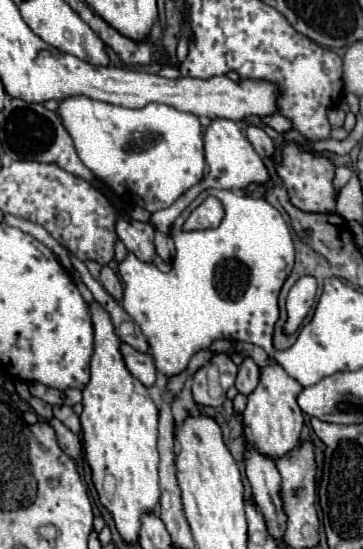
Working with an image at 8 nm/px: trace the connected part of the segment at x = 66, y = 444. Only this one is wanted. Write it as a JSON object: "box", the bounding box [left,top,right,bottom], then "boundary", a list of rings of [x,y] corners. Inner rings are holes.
{"box":[49,418,81,462],"boundary":[[[51,418],[49,424],[53,426],[53,430],[55,430],[55,434],[57,434],[57,440],[59,440],[61,450],[63,450],[67,456],[71,456],[73,460],[79,462],[79,452],[81,452],[79,436],[73,434],[73,432],[71,432],[63,422],[59,422],[57,418]]]}

